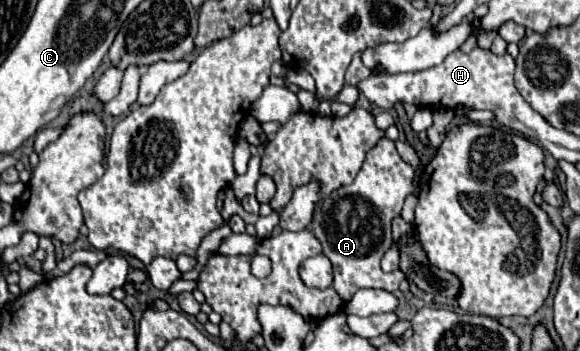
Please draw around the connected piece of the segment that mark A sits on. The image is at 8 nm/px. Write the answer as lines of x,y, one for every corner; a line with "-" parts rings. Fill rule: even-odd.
382,138
368,154
356,176
348,186
340,186
330,196
324,196
312,216
310,230
322,246
322,254
332,262
334,268
334,290
344,302
350,302
360,288
382,288
396,292
404,280
402,272
386,274
380,268
380,260
390,250
392,220
400,216
406,196
414,190
414,168
406,164
392,140

